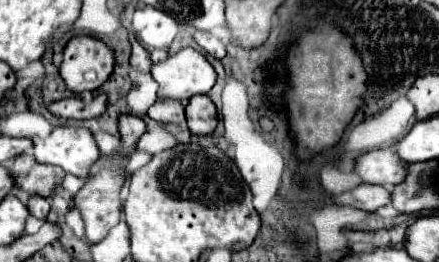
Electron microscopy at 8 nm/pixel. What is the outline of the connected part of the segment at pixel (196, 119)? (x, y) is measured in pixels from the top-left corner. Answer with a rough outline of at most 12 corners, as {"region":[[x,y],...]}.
{"region":[[193,95],[185,115],[195,135],[211,135],[217,109],[207,95]]}

